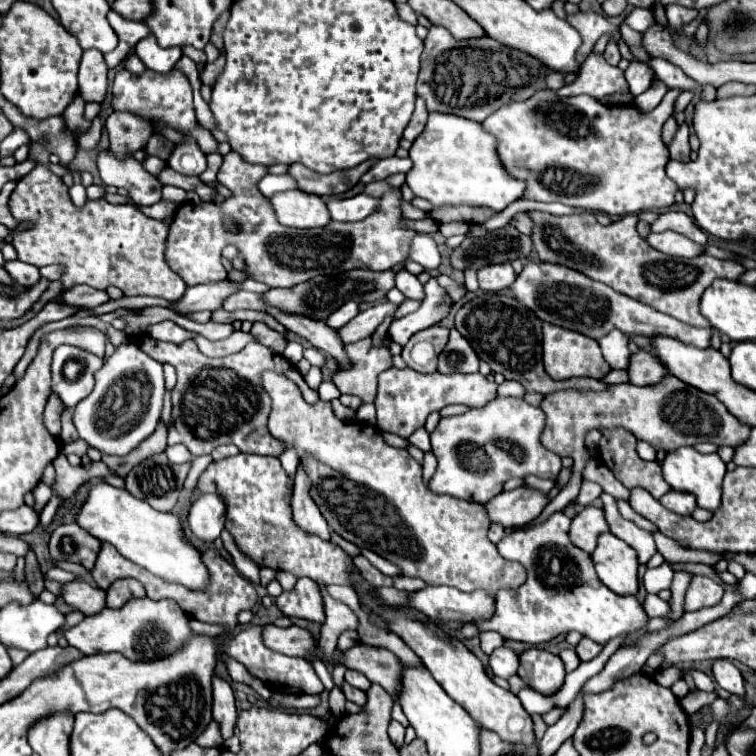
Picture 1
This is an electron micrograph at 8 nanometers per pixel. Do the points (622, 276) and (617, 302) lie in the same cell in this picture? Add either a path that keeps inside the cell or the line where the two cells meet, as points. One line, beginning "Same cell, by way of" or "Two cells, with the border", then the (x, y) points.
Two cells, with the border (583, 273), (596, 281), (606, 283), (612, 289), (624, 293), (624, 295), (636, 299), (636, 301), (641, 301), (656, 309)

